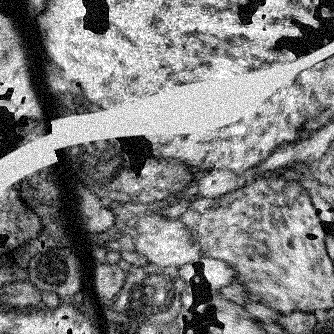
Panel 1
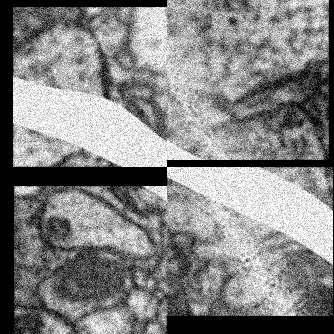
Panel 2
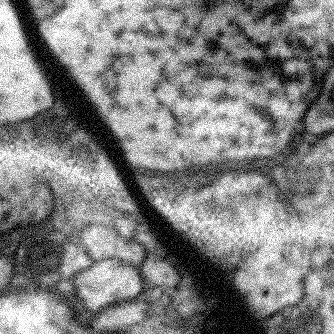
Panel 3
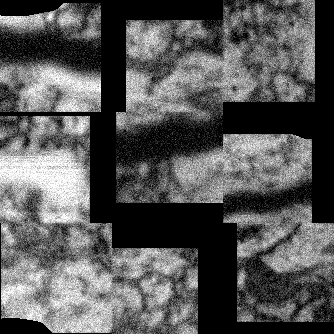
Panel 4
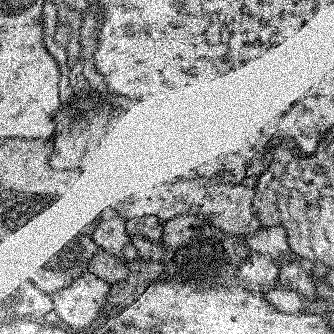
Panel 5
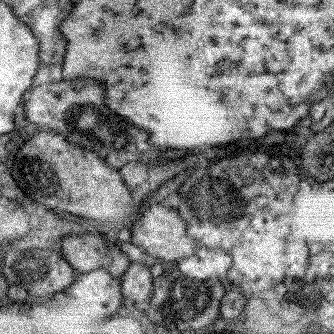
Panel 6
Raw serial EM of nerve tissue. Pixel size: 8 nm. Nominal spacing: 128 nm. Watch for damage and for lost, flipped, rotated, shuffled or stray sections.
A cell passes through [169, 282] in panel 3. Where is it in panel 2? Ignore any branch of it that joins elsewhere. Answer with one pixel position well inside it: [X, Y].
[145, 306]

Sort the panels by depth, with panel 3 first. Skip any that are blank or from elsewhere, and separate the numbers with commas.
3, 6, 1, 2, 4, 5

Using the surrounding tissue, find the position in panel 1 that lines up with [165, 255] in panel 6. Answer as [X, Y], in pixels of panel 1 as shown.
[163, 270]

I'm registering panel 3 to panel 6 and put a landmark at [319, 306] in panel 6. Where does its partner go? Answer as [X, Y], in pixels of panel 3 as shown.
[325, 328]

